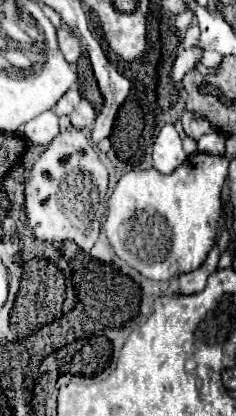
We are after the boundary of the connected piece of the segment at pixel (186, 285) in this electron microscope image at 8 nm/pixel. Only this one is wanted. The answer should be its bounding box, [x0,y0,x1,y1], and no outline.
[176,245,220,295]

